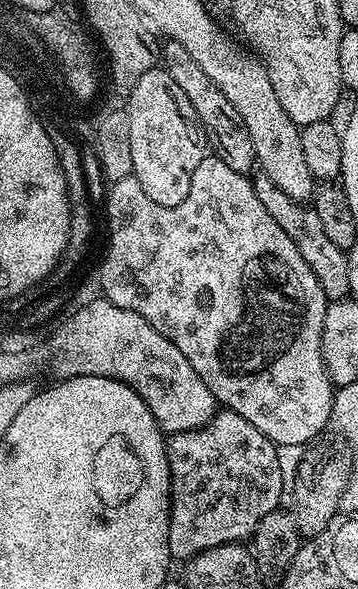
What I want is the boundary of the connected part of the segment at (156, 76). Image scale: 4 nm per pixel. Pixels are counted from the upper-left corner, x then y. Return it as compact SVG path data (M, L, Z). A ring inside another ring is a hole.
M164 67L150 69L128 94L128 136L132 138L133 176L144 187L144 195L160 207L176 207L188 199L192 175L208 156L208 138L198 122L194 105L176 79Z

